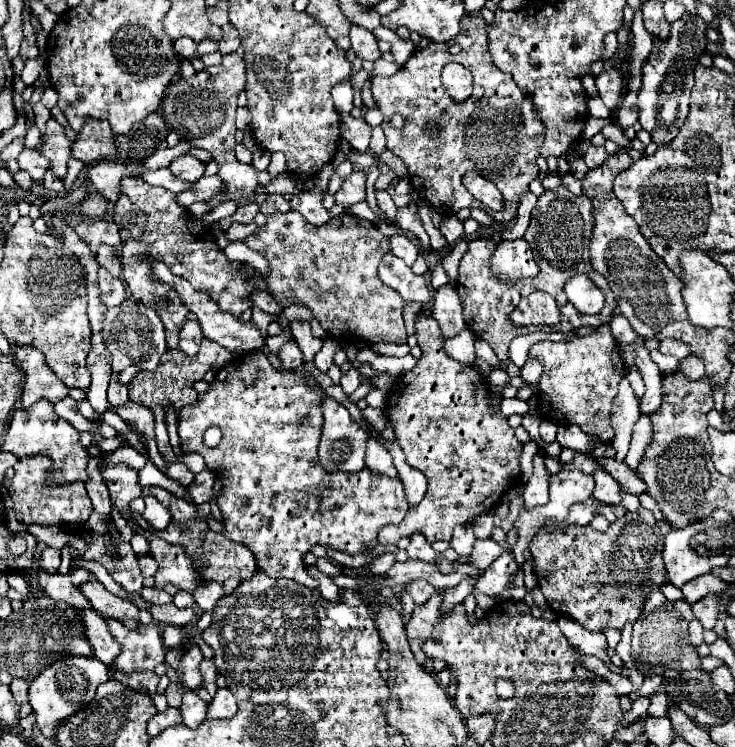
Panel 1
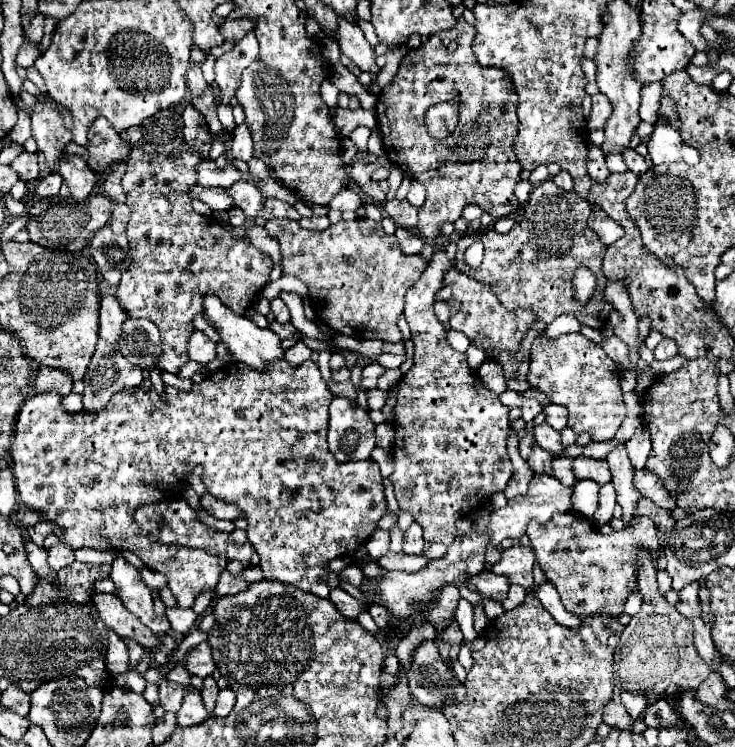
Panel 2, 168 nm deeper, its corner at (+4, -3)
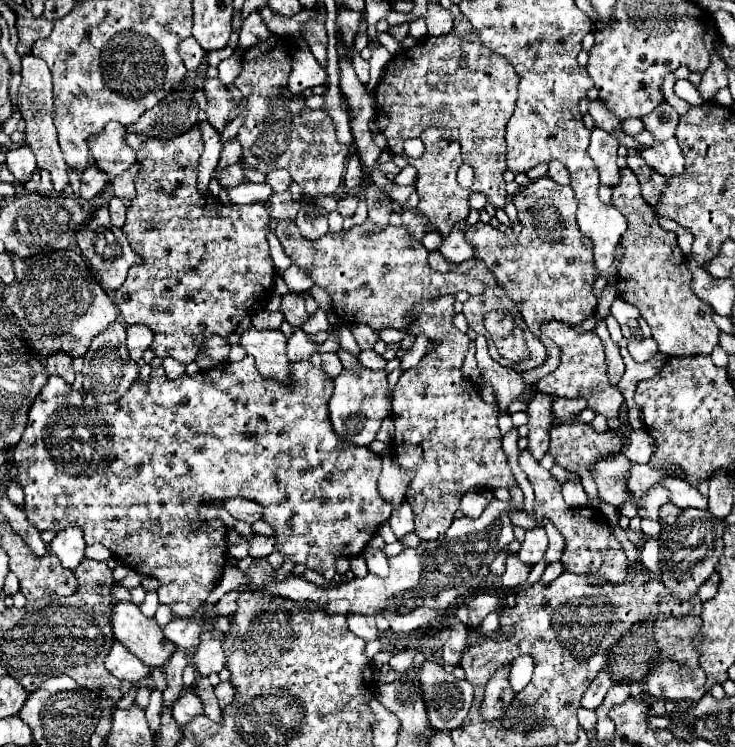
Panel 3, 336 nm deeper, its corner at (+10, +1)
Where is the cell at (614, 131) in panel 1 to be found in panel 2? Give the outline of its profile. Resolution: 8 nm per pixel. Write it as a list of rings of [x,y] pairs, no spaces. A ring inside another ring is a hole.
[[[634,149],[626,151],[626,155],[624,155],[624,161],[626,161],[628,169],[630,169],[632,173],[636,173],[636,175],[644,175],[644,173],[650,169],[648,161],[646,161],[644,157],[640,157],[640,155],[638,155]]]

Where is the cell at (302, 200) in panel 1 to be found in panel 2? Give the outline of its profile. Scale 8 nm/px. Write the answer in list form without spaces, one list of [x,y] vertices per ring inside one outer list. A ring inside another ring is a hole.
[[[302,217],[300,221],[298,221],[304,229],[312,229],[312,231],[324,231],[324,229],[328,229],[330,227],[330,221],[328,221],[328,217],[310,217],[310,219],[306,219],[306,217]]]

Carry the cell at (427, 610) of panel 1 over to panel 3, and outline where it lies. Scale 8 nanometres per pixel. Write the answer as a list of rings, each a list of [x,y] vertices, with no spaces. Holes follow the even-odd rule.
[[[424,661],[424,665],[416,673],[418,673],[418,681],[420,681],[420,687],[422,687],[422,697],[424,697],[426,711],[428,711],[432,727],[440,729],[440,731],[456,729],[466,719],[466,715],[470,711],[470,705],[472,705],[474,689],[470,687],[470,683],[466,679],[456,679],[442,665],[432,663],[432,661]]]

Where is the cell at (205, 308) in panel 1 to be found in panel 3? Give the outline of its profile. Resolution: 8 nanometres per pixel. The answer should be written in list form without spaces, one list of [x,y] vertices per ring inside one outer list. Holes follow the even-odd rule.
[[[254,327],[240,333],[240,345],[254,357],[256,369],[268,379],[288,383],[290,361],[286,359],[286,337],[282,331],[258,331]]]

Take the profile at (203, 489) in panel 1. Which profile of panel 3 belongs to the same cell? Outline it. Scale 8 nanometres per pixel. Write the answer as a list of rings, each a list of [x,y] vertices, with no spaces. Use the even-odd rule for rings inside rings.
[[[234,497],[234,499],[226,499],[224,501],[224,507],[226,507],[226,511],[234,517],[234,519],[238,519],[238,521],[246,521],[246,523],[254,523],[254,521],[258,521],[262,515],[262,511],[260,511],[260,507],[256,505],[256,503],[252,503],[252,501],[248,501],[248,499],[242,499],[242,497]]]

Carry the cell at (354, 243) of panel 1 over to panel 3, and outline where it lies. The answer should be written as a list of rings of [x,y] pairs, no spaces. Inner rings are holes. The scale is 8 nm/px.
[[[278,221],[276,237],[296,267],[306,271],[314,285],[328,291],[332,311],[344,325],[364,323],[374,331],[404,329],[410,307],[420,299],[432,299],[446,293],[468,291],[470,295],[484,289],[482,283],[460,273],[436,273],[428,265],[428,251],[414,241],[406,227],[376,227],[372,221],[354,225],[350,231],[326,233],[316,241],[300,235],[294,221]]]

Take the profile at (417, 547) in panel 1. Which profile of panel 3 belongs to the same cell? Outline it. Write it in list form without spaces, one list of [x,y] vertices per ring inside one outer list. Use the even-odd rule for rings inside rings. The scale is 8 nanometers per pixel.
[[[404,501],[400,509],[392,511],[392,517],[390,517],[388,523],[390,523],[390,527],[392,527],[392,531],[394,531],[394,535],[396,535],[398,541],[400,541],[404,535],[412,533],[412,531],[414,531],[414,513],[412,513],[410,505]]]

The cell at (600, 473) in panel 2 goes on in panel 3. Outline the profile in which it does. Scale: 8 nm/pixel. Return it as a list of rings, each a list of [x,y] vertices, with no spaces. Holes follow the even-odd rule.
[[[624,453],[608,455],[604,459],[598,459],[592,469],[592,479],[596,481],[598,495],[604,503],[612,503],[614,507],[624,505],[624,487],[626,487],[626,473],[628,473],[630,461]]]

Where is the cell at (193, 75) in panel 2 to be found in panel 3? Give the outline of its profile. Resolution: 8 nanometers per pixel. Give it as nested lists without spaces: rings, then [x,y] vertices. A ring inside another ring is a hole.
[[[206,79],[200,87],[206,93],[206,117],[214,125],[216,131],[222,131],[224,125],[230,121],[230,113],[238,109],[232,101],[230,93],[218,79]]]

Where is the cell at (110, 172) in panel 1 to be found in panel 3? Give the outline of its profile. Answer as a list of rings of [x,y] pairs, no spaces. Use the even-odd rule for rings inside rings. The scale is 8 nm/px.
[[[134,163],[128,171],[124,171],[122,175],[118,175],[110,185],[112,185],[112,191],[116,197],[120,199],[132,199],[134,197],[134,175],[138,171],[138,165]]]

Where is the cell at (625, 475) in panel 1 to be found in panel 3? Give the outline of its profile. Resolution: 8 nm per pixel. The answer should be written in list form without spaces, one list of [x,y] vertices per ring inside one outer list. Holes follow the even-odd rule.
[[[664,477],[658,485],[666,487],[670,491],[670,501],[676,505],[676,507],[696,507],[696,509],[706,509],[706,503],[708,499],[696,489],[696,487],[690,487],[684,479],[678,479],[678,477]]]

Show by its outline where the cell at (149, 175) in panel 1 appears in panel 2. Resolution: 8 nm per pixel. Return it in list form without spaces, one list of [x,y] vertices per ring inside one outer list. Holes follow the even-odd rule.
[[[196,185],[192,191],[190,191],[190,199],[200,199],[204,203],[210,205],[210,209],[214,211],[228,211],[234,207],[234,201],[230,195],[226,195],[228,191],[226,189],[204,189],[200,185]]]

